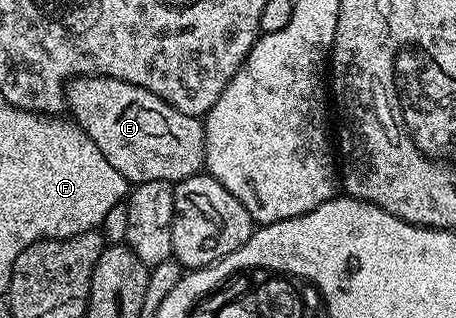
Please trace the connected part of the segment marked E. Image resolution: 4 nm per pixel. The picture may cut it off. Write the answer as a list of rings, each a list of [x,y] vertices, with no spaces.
[[[81,75],[66,84],[65,105],[69,111],[71,109],[70,118],[90,137],[93,145],[101,149],[105,161],[109,161],[109,165],[113,165],[113,169],[117,169],[117,173],[121,173],[128,184],[165,181],[174,185],[204,170],[203,119],[173,109],[173,105],[149,93],[149,89],[141,89],[141,85],[133,85],[129,81],[121,81],[108,75]]]

